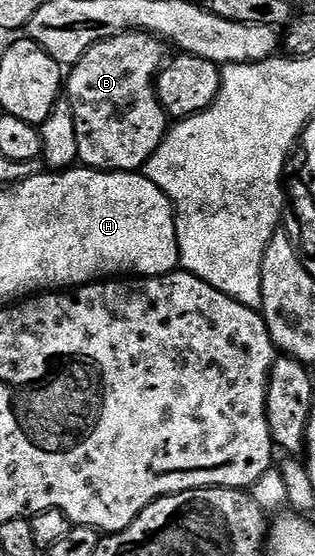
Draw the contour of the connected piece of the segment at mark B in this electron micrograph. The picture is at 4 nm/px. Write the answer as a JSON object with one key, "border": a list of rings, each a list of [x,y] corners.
{"border":[[[126,30],[124,34],[118,34],[93,44],[93,48],[89,48],[89,52],[85,52],[85,56],[81,56],[81,60],[70,67],[65,78],[65,98],[66,101],[71,103],[73,124],[77,124],[77,152],[79,153],[79,162],[84,167],[108,172],[139,172],[146,167],[148,160],[153,156],[153,152],[157,152],[157,148],[163,143],[163,137],[167,135],[169,129],[169,119],[162,104],[159,103],[159,97],[155,91],[155,80],[169,58],[166,49],[168,50],[168,47],[154,34],[145,34],[141,30]]]}

